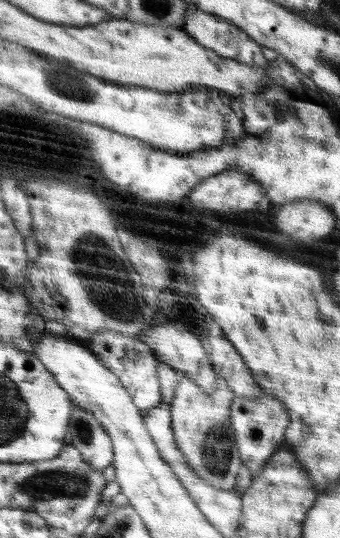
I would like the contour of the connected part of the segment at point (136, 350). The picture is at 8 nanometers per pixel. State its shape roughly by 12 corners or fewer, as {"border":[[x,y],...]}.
{"border":[[113,330],[93,351],[141,414],[162,400],[153,350]]}

